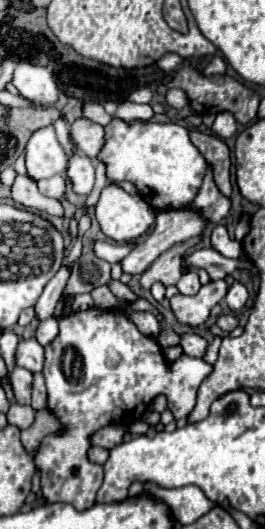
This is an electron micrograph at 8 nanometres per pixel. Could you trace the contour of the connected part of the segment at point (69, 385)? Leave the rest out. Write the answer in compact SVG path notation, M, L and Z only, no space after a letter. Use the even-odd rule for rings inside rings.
M92 307L86 311L76 311L72 315L66 315L58 319L58 323L60 323L60 333L46 347L46 365L42 373L46 377L46 387L48 387L48 409L62 423L62 431L52 433L50 439L42 439L42 443L34 451L34 465L36 471L40 471L42 499L46 501L46 505L62 501L74 505L76 509L88 509L94 505L96 493L104 477L102 465L96 465L88 459L88 451L92 447L90 443L92 435L98 429L108 427L112 423L140 419L156 395L168 397L168 409L173 413L175 420L188 417L196 405L198 387L204 381L204 377L212 371L212 365L208 365L204 359L186 354L182 354L172 364L166 363L156 339L142 335L120 309L116 309L114 313L112 309L106 311Z

